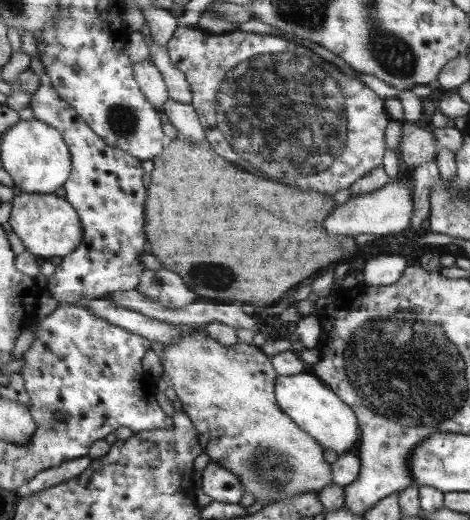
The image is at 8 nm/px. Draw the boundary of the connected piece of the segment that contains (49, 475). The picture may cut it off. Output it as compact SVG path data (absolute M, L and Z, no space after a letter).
M86 455L82 458L63 462L62 466L44 470L44 472L40 472L34 480L30 480L26 486L22 486L21 490L17 493L20 498L24 498L28 495L32 495L32 493L40 493L40 491L68 482L77 476L82 476L82 472L89 468L91 461L92 458Z

